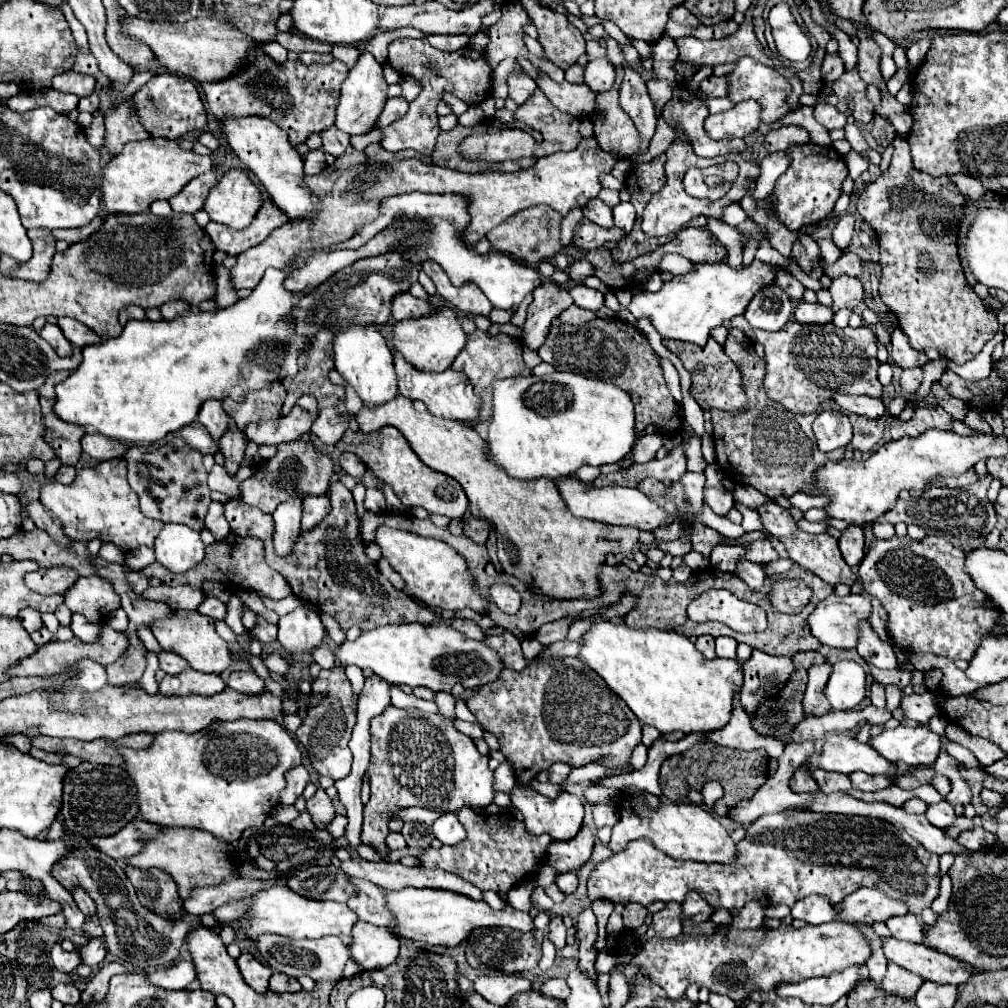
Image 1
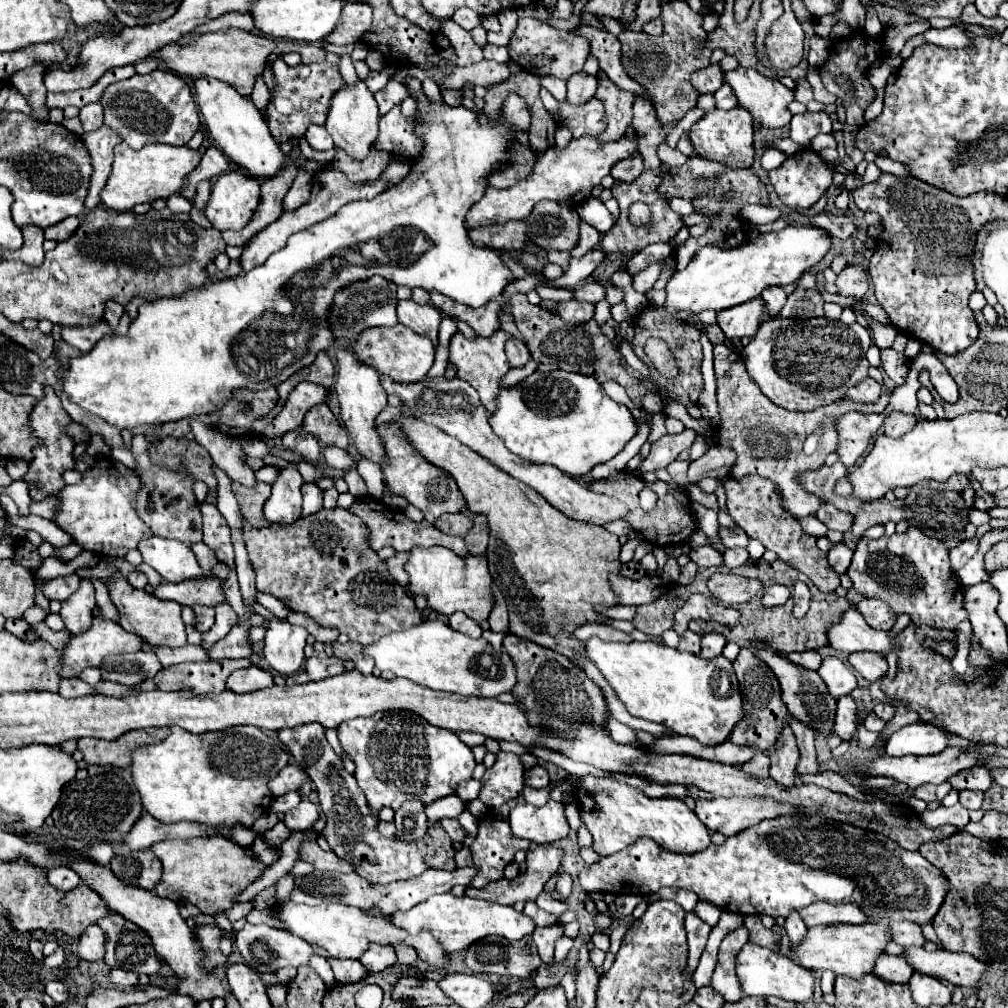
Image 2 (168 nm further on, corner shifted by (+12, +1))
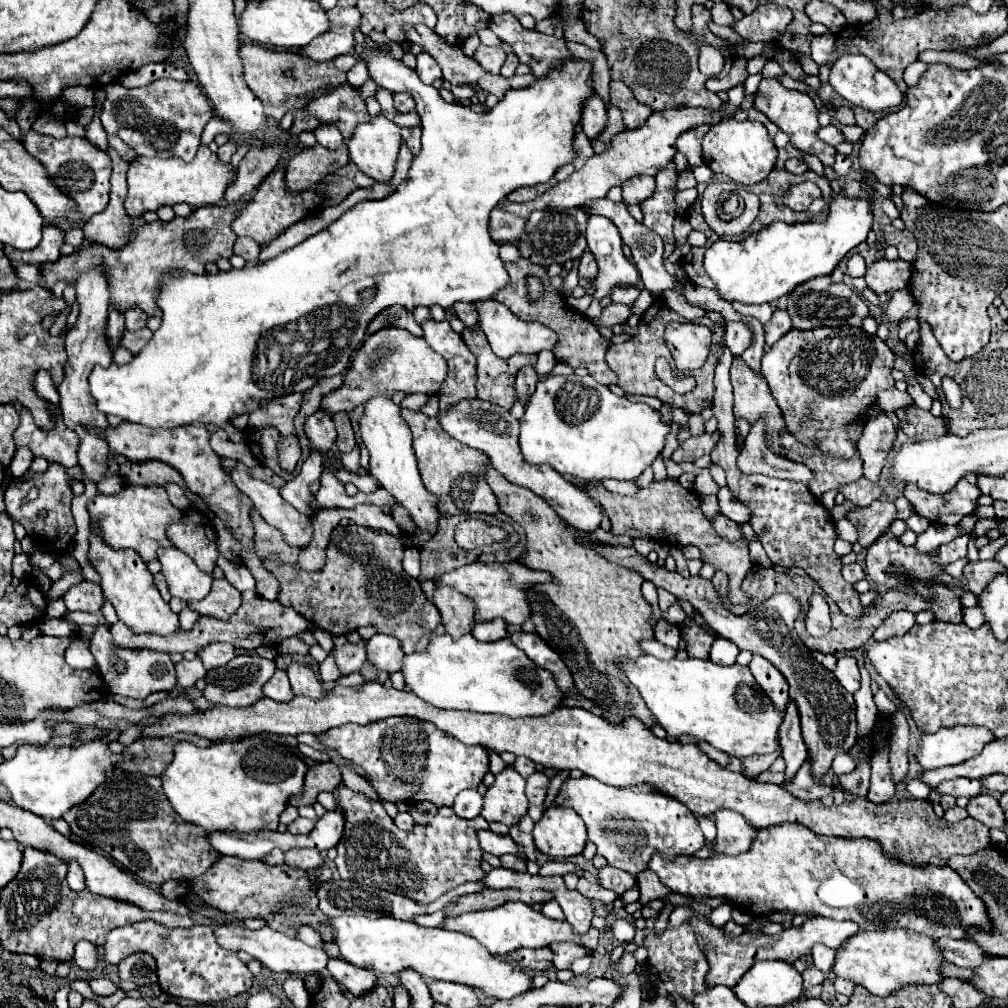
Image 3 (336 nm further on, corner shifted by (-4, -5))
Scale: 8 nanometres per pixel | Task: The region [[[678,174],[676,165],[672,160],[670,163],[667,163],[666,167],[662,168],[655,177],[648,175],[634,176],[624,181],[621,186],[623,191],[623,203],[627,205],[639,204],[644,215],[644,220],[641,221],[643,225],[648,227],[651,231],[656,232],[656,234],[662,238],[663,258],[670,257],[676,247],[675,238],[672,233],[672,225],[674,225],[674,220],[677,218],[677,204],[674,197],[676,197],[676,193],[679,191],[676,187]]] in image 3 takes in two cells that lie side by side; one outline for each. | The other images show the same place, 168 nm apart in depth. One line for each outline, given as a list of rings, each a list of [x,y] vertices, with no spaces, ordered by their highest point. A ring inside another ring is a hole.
[[[674,161],[667,163],[666,167],[655,175],[656,188],[652,196],[639,204],[644,215],[641,222],[663,240],[663,258],[670,257],[676,247],[672,225],[677,218],[674,197],[679,191],[676,187],[678,174]]]
[[[639,175],[631,177],[622,183],[623,203],[640,204],[644,199],[651,197],[656,188],[655,177]]]

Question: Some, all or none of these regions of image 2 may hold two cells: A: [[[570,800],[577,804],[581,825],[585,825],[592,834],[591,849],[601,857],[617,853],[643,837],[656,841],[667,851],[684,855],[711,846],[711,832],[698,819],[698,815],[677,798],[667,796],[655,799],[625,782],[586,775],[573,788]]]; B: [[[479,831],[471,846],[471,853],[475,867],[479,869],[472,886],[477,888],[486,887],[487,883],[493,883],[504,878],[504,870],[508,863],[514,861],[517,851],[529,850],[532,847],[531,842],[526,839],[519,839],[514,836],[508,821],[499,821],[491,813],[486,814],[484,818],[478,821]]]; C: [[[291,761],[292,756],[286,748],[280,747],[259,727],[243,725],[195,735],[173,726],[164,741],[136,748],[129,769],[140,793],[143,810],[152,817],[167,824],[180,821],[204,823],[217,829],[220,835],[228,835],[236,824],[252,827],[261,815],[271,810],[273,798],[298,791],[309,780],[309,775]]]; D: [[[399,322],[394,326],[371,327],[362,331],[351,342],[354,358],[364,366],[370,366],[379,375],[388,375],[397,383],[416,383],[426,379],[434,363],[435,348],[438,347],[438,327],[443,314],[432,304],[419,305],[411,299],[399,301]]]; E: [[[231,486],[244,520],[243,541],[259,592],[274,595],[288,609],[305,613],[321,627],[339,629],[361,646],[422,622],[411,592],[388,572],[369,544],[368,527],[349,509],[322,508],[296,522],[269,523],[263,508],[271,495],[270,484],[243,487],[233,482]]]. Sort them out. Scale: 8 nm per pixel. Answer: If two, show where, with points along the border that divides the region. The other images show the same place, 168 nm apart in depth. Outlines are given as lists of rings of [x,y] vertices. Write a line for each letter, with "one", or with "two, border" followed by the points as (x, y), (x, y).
A: one
B: one
C: two, border (290, 762), (267, 783), (267, 789), (273, 797)
D: two, border (399, 322), (428, 338), (435, 347)
E: two, border (244, 521), (257, 529), (261, 529), (270, 523)

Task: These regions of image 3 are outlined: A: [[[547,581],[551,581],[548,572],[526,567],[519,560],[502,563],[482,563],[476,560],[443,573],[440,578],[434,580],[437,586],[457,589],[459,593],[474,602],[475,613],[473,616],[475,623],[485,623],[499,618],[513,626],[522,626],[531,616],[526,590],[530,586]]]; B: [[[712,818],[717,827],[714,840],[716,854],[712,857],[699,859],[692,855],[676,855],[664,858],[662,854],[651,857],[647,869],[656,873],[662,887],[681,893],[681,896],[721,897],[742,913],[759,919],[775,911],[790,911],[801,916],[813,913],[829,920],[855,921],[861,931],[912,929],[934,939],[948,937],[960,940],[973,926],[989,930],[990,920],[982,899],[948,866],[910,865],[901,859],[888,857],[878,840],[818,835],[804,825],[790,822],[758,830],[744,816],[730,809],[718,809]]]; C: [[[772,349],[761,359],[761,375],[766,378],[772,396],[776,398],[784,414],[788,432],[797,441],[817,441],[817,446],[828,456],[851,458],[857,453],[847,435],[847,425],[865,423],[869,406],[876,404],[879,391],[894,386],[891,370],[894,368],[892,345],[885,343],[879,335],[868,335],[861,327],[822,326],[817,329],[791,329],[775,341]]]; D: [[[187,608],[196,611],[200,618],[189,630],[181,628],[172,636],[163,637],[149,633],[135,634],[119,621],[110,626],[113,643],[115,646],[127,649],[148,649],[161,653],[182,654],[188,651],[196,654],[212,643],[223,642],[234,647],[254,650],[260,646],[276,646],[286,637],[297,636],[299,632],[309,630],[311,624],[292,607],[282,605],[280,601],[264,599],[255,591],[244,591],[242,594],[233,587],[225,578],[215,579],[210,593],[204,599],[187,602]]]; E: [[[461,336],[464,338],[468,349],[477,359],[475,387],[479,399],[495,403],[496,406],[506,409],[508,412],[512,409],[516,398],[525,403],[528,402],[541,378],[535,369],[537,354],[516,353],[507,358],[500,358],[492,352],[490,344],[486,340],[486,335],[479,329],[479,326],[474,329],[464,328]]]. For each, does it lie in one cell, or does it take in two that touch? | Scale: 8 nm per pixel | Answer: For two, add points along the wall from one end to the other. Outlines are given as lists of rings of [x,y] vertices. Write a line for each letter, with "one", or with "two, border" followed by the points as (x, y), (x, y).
A: one
B: two, border (758, 830), (751, 844), (744, 852), (735, 854), (716, 853)
C: one
D: two, border (242, 594), (238, 608), (225, 620), (208, 615), (200, 616)
E: two, border (534, 366), (532, 364), (525, 364), (516, 374), (513, 387), (517, 397)

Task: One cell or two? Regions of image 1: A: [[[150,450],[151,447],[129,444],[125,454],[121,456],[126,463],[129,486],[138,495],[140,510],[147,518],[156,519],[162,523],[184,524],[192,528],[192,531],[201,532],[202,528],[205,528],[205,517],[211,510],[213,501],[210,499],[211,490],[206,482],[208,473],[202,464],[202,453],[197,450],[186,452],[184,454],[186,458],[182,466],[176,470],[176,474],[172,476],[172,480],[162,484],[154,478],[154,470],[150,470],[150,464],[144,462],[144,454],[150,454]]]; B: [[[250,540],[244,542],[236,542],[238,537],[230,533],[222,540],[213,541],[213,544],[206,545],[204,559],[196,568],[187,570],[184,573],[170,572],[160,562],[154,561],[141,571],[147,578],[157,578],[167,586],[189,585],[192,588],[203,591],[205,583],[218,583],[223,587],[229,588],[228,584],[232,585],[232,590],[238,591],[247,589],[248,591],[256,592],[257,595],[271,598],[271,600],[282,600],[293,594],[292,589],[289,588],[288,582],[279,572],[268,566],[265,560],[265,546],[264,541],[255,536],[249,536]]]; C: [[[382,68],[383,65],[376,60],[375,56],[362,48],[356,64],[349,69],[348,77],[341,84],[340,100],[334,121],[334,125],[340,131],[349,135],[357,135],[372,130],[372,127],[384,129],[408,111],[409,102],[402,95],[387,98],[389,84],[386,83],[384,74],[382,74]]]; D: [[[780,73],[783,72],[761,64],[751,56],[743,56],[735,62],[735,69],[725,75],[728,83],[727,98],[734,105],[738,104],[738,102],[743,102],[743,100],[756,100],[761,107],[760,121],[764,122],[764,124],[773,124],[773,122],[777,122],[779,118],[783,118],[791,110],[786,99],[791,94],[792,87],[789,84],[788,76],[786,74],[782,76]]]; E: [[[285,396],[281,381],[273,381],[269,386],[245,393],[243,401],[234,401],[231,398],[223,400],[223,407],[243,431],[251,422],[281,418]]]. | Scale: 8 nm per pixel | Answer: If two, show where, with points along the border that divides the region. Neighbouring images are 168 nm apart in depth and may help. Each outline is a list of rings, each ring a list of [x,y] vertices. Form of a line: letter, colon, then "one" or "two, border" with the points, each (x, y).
A: one
B: one
C: two, border (387, 98), (375, 120), (375, 126)
D: one
E: one

